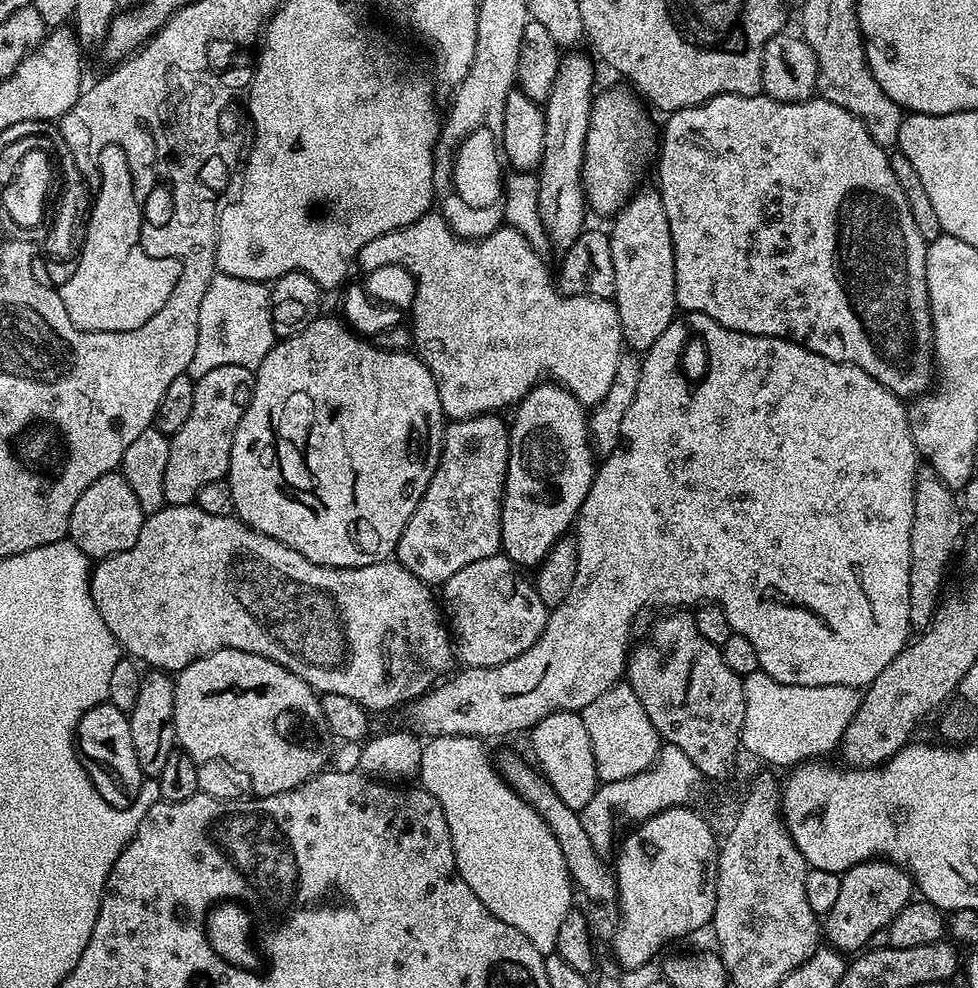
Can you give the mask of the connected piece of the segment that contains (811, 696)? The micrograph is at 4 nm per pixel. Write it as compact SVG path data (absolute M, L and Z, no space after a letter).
M759 670L743 677L746 714L742 722L740 743L743 751L787 769L806 760L839 749L846 726L858 714L862 696L850 686L790 686L779 684Z

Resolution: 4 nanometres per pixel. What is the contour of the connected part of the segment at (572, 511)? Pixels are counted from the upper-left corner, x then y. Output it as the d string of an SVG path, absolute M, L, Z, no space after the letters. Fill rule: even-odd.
M538 382L515 405L515 412L516 417L510 420L508 430L508 473L504 502L500 506L500 543L502 552L516 566L525 564L535 569L543 564L551 548L567 533L564 531L575 525L582 502L596 477L598 460L588 431L589 413L580 399L563 384Z

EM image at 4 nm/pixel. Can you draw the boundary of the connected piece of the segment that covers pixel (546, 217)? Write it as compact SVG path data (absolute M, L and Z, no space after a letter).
M572 50L559 57L556 77L548 99L543 105L546 146L538 169L540 182L538 208L544 229L548 232L549 241L553 245L556 243L557 249L560 250L569 248L586 228L584 224L584 208L586 212L584 147L594 99L592 83L596 80L596 72L592 69L593 57L589 56L583 56L580 50Z

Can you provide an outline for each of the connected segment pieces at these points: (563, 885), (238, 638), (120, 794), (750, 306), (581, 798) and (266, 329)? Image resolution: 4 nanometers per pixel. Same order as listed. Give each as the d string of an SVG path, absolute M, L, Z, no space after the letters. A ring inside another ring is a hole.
M475 736L431 737L424 744L422 787L440 802L442 814L452 812L452 820L446 820L446 826L450 826L456 870L468 883L470 890L478 894L482 906L486 906L490 914L506 922L506 926L514 926L514 930L526 934L534 950L538 950L541 956L550 956L556 950L562 918L566 918L566 914L574 908L574 885L568 874L566 858L562 858L562 846L556 841L556 836L548 829L542 817L529 808L525 800L520 799L520 795L493 767L493 757L492 760L488 757L484 744L483 739Z
M195 503L169 504L159 508L157 512L145 515L142 530L138 530L138 542L134 542L130 550L122 550L118 554L99 561L91 569L90 583L94 606L98 606L98 614L102 614L102 622L106 622L110 634L114 634L121 649L129 657L145 665L148 663L149 669L163 670L169 674L180 672L199 656L205 656L214 650L237 648L243 652L265 656L286 666L286 670L298 674L298 678L302 678L308 685L315 688L317 693L346 694L346 698L354 698L354 702L376 713L384 712L387 708L396 708L399 704L407 705L423 696L449 671L447 668L452 664L452 656L454 660L454 644L450 639L450 628L446 623L446 616L441 605L438 600L438 605L436 605L436 600L432 597L431 590L428 589L431 587L416 573L395 559L389 558L383 560L381 564L357 568L322 566L298 554L298 550L290 550L290 546L254 530L249 524L243 524L242 521L236 519L235 515L206 514L206 510L197 508Z
M105 702L82 714L76 730L76 750L86 774L107 804L125 808L138 798L140 784L146 777L138 766L138 754L134 754L134 738L130 738L128 716L118 710L118 706Z
M722 94L710 98L697 108L678 108L665 120L668 121L664 124L664 141L660 144L658 191L662 206L666 206L666 218L670 222L677 305L685 313L706 314L714 318L714 322L735 332L792 340L834 362L858 366L898 397L919 398L925 395L934 382L932 311L928 305L926 286L928 245L914 222L914 214L894 174L889 153L878 142L874 142L863 119L823 98L778 102L763 94Z
M555 712L535 724L530 729L530 736L538 771L550 782L550 786L554 786L558 798L562 798L568 808L579 810L586 806L593 798L601 778L596 769L594 746L590 742L583 715L579 712Z
M217 274L206 286L206 298L202 298L202 306L198 310L198 346L187 375L195 378L210 374L210 370L218 366L231 364L254 370L262 358L270 354L277 339L272 329L269 289L258 280Z

